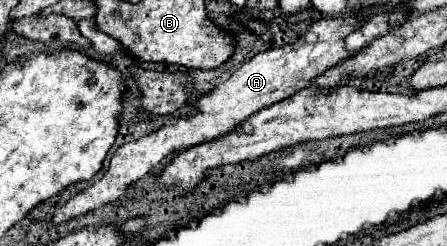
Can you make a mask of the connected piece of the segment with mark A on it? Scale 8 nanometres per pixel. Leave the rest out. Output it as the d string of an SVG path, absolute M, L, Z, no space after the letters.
M325 18L325 20L311 24L311 30L307 34L303 34L297 44L287 44L287 46L273 48L273 50L253 56L253 60L245 62L227 82L223 82L221 86L203 94L193 106L195 114L185 114L185 116L165 124L163 128L151 132L149 136L127 142L121 148L117 148L103 178L97 180L95 184L91 184L89 188L85 188L83 192L79 192L77 196L73 196L67 204L63 204L53 214L51 224L57 226L61 222L67 222L71 218L83 216L87 212L103 208L105 204L115 202L119 196L125 194L125 190L133 182L137 182L139 178L149 174L169 154L179 152L179 150L189 150L201 142L211 142L211 140L223 138L225 134L237 130L237 126L247 122L259 110L263 110L263 108L295 94L297 90L309 86L313 76L319 76L329 66L335 66L337 62L351 56L351 52L345 50L343 38L349 32L353 32L363 20L365 18Z

